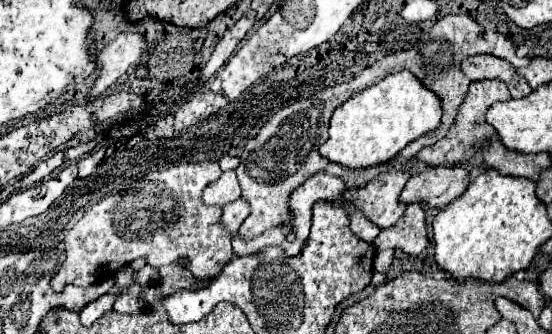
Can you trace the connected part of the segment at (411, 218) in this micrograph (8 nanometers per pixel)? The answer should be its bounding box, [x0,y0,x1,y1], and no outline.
[372,204,428,256]

